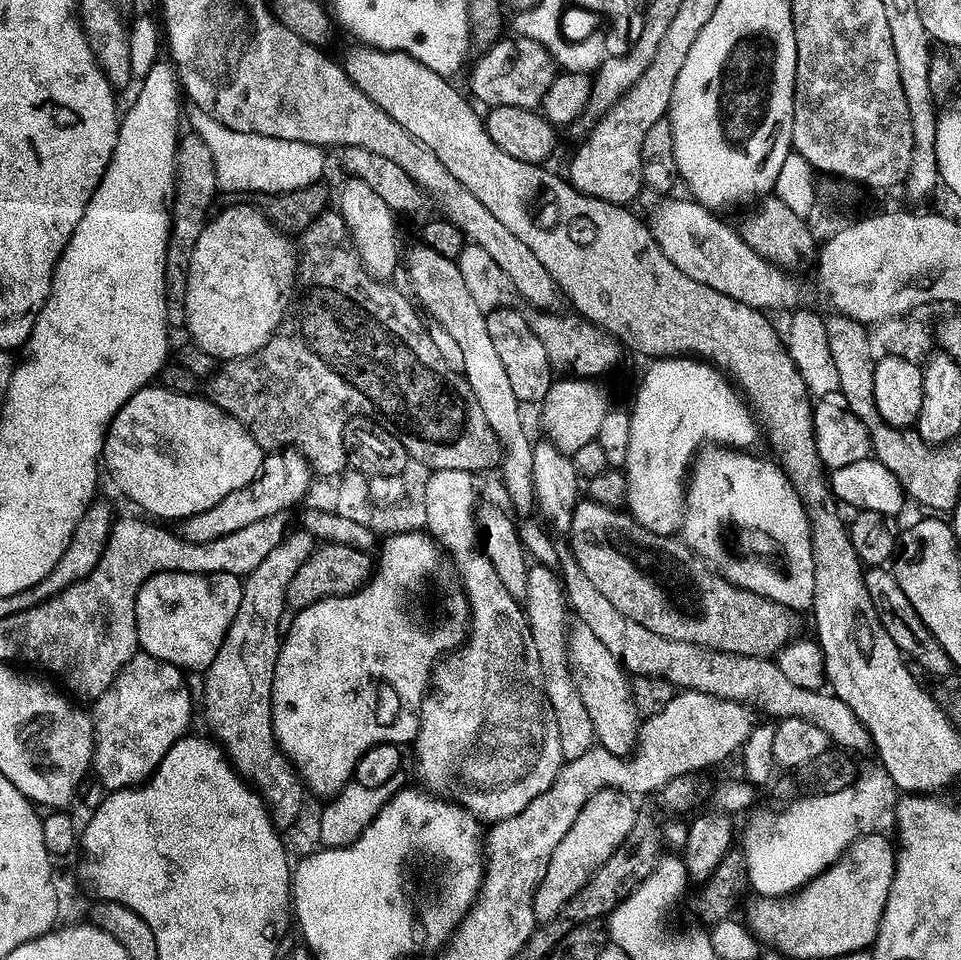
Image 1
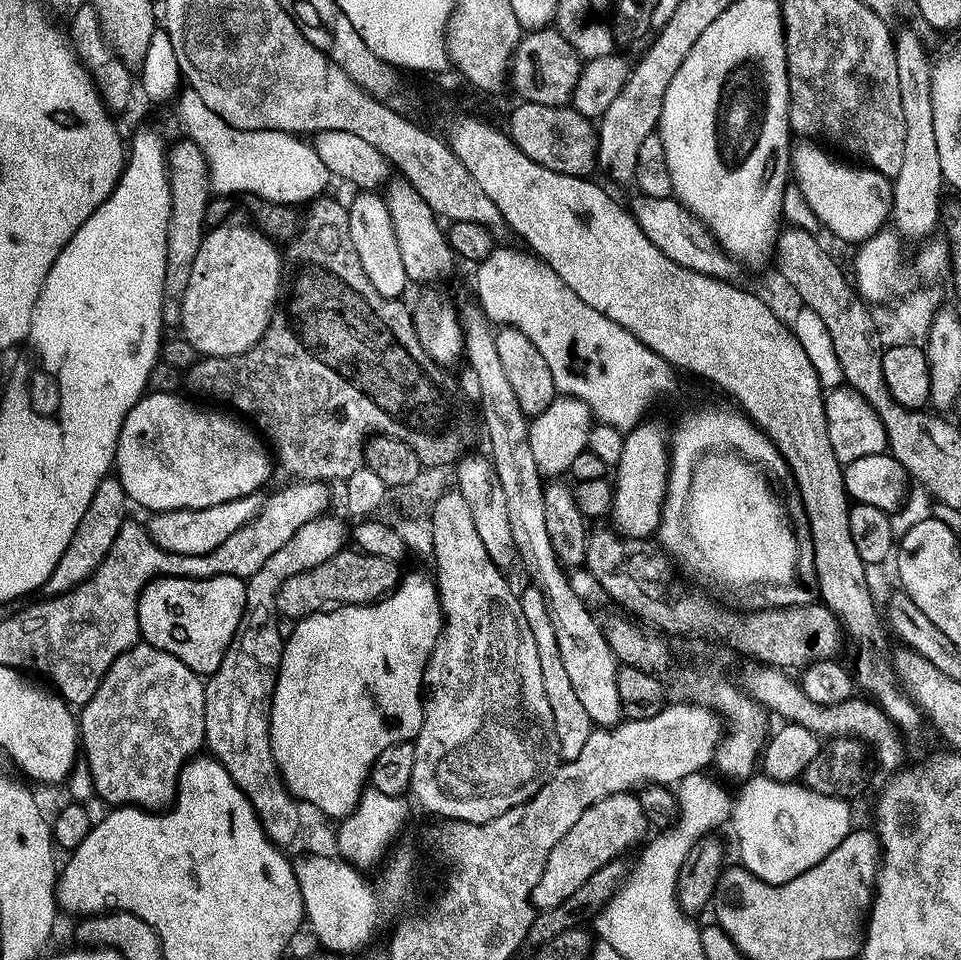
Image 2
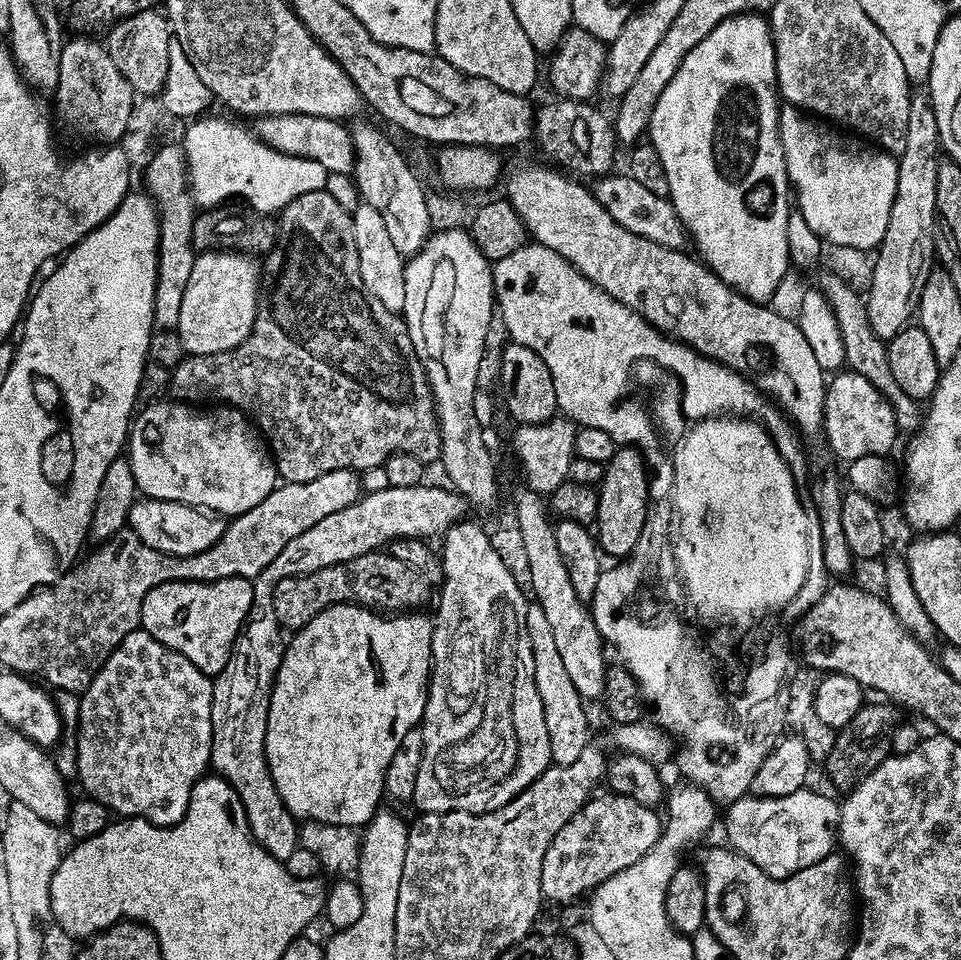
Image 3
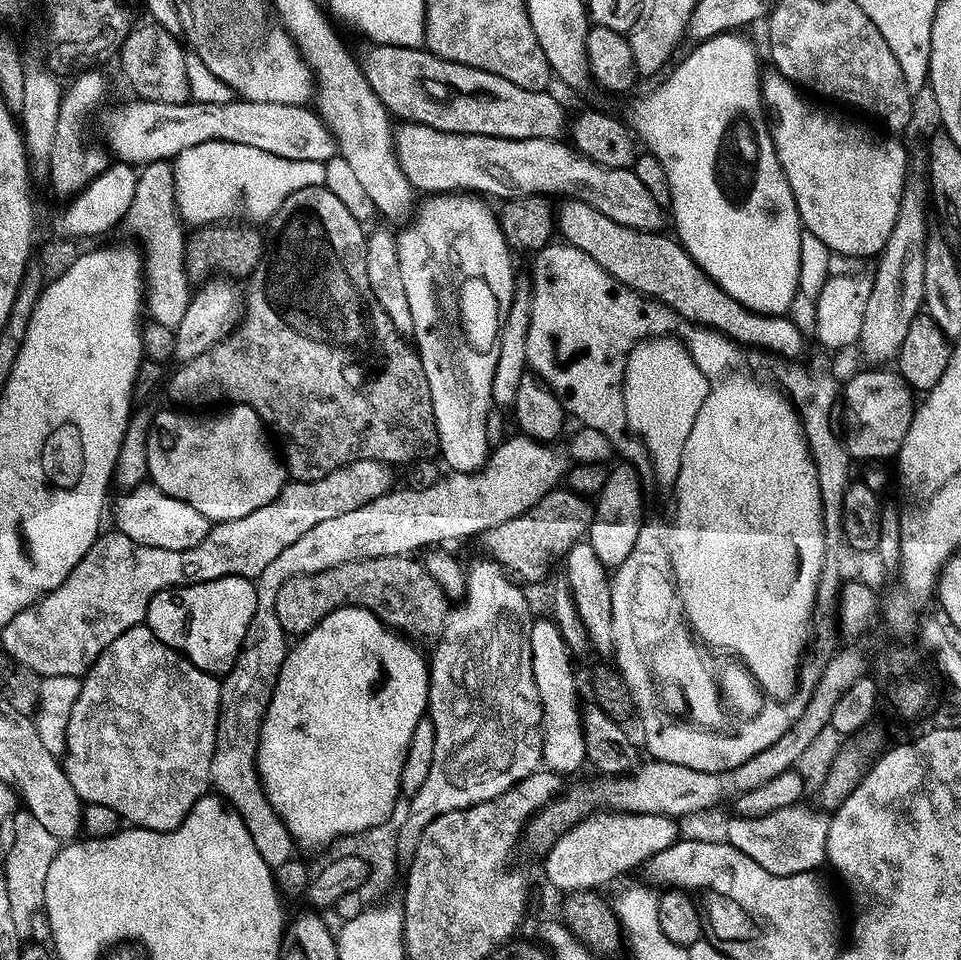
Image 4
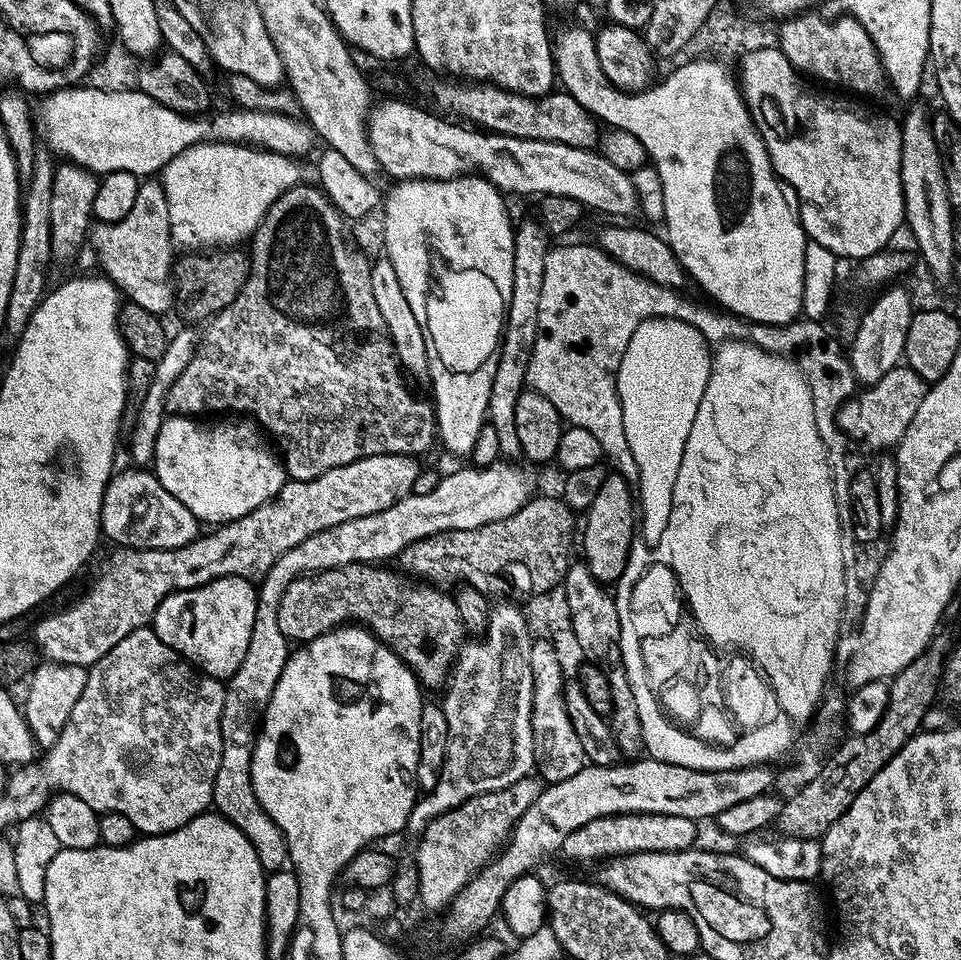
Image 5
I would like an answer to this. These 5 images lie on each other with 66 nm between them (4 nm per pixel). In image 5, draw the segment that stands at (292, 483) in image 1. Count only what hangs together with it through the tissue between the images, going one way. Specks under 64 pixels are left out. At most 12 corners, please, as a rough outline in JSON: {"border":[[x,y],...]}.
{"border":[[146,468],[117,471],[100,511],[119,547],[178,549],[200,521]]}

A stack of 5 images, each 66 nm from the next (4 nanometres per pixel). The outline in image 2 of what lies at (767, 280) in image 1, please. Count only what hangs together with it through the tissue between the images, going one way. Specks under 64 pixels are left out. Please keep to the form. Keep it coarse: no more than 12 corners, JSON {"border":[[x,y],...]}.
{"border":[[637,195],[642,234],[678,266],[729,282],[737,261],[672,196]]}

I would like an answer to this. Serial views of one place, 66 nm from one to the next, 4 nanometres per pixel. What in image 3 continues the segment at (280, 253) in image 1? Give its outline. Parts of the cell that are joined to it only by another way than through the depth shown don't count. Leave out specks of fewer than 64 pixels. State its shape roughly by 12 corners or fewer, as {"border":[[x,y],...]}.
{"border":[[240,250],[197,255],[174,329],[188,356],[237,348],[262,268]]}

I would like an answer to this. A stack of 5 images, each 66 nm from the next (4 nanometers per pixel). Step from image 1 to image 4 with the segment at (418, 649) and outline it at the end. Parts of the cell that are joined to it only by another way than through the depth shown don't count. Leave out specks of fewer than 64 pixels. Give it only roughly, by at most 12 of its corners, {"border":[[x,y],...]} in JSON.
{"border":[[347,606],[289,647],[260,785],[299,847],[388,819],[430,664]]}

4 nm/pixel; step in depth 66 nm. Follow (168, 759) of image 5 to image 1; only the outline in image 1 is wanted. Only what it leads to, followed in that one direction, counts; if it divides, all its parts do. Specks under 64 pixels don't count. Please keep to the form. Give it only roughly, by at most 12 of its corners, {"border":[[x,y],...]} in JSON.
{"border":[[137,651],[91,705],[105,789],[140,786],[189,731],[185,673]]}

